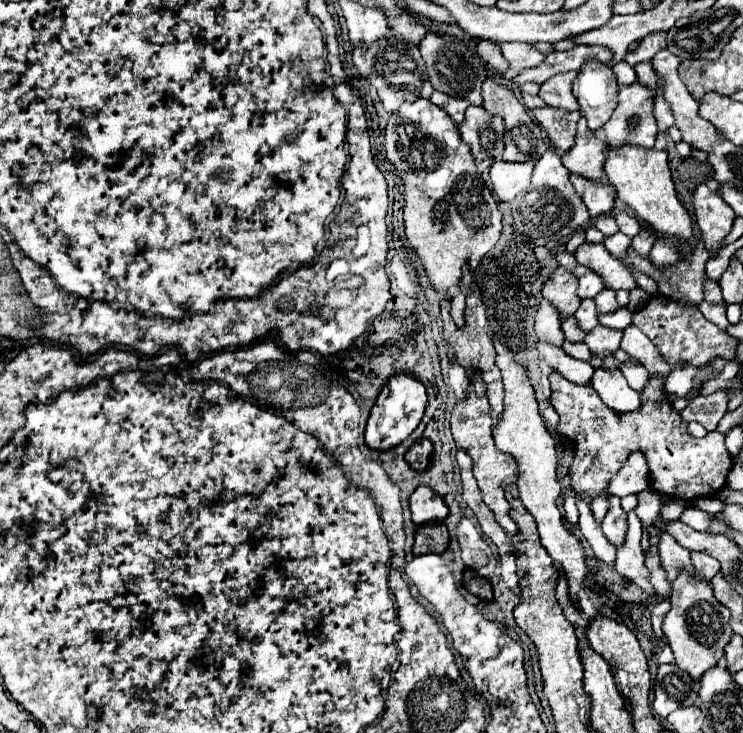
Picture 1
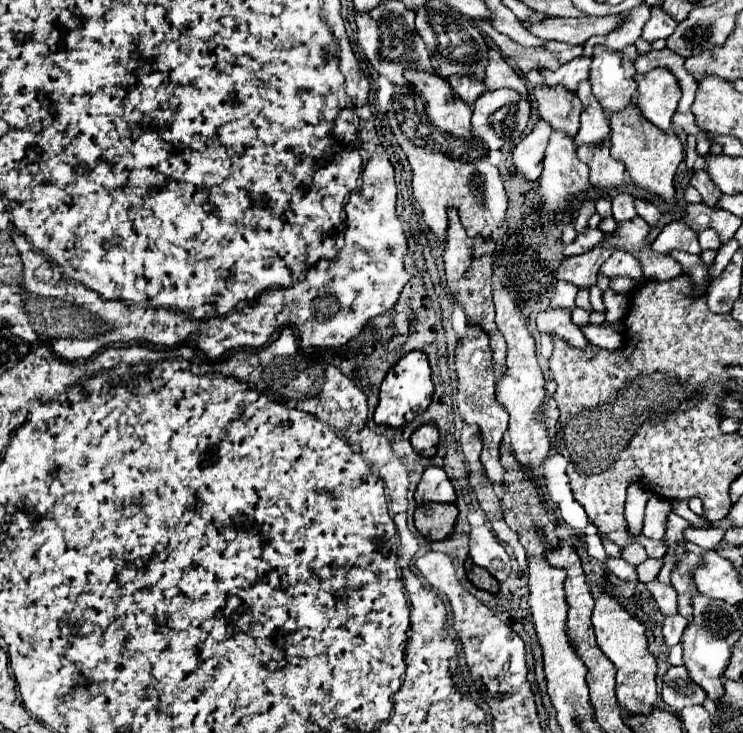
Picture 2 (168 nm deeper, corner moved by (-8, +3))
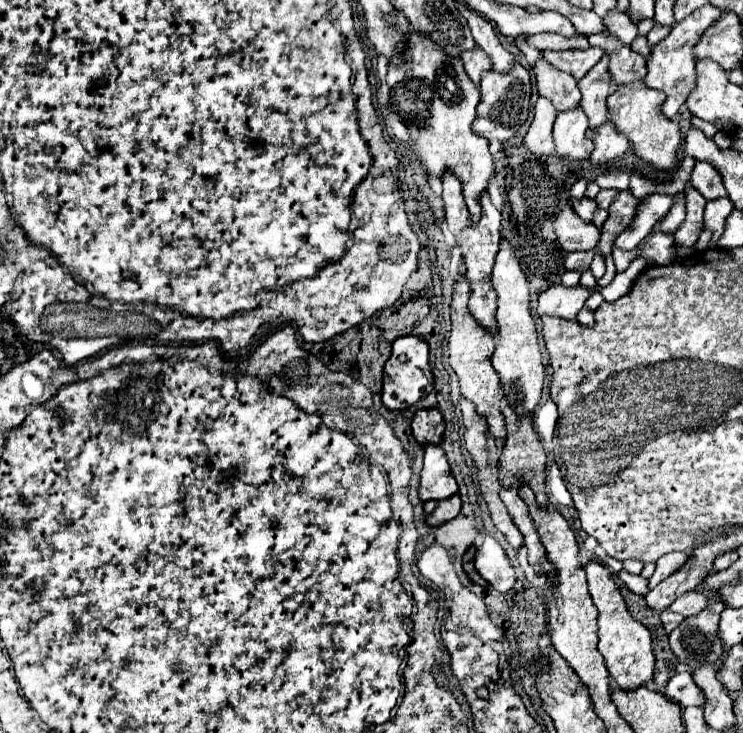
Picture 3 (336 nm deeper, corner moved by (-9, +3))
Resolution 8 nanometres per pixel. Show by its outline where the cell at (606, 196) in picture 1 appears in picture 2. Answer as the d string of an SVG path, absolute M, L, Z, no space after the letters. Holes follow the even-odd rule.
M610 140L596 144L596 148L578 148L578 156L590 168L590 182L604 190L618 188L624 180L624 166L610 156Z

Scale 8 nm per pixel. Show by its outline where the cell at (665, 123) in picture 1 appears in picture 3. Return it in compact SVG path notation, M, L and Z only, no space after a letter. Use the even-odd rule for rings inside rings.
M637 36L637 38L633 40L633 44L631 44L631 50L635 50L637 54L641 54L645 60L649 60L649 58L651 58L651 48L647 46L647 38Z

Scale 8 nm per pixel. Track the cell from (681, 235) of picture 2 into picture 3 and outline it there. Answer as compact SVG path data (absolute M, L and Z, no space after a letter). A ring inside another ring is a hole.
M679 200L671 210L669 210L669 214L663 218L663 222L661 222L661 232L665 232L665 234L675 234L677 230L679 230L679 226L683 224L683 220L685 220L685 202L683 200Z

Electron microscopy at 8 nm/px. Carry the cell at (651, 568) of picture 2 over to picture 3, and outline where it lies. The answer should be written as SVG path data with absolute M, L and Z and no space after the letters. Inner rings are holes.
M671 552L671 554L665 554L661 556L657 562L655 562L655 572L653 576L649 578L649 588L655 588L661 580L665 580L669 574L673 574L677 568L681 568L681 564L685 564L685 554L679 554L679 552Z

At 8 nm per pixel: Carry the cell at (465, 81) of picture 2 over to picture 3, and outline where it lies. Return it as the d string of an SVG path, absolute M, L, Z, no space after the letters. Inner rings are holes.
M475 48L473 52L463 52L463 54L461 54L461 60L463 60L463 64L465 64L465 72L467 72L467 76L471 78L473 84L479 84L479 80L481 80L481 72L491 70L489 58L487 58L485 52L481 52L479 48Z

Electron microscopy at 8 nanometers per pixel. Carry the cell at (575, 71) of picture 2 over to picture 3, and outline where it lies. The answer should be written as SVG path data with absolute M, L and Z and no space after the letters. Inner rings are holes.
M587 48L587 50L565 50L565 52L543 52L543 58L555 66L557 70L563 70L571 74L575 80L581 80L599 60L603 52L601 48Z

